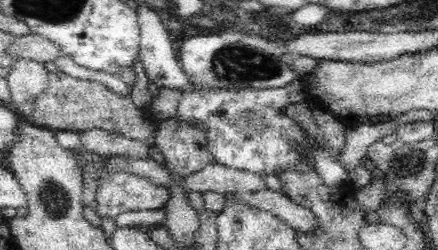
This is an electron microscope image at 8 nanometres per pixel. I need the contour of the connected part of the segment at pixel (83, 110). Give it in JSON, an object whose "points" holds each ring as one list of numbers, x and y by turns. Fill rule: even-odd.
{"points":[[64,73,48,75,48,87,38,95,36,109,30,121,36,127,46,127,48,131,106,131,110,135,120,135,132,141,146,143,150,147,156,145,156,123,152,123,148,111,138,109,132,101,132,95,118,95,104,87,98,81,82,81,68,77]]}

